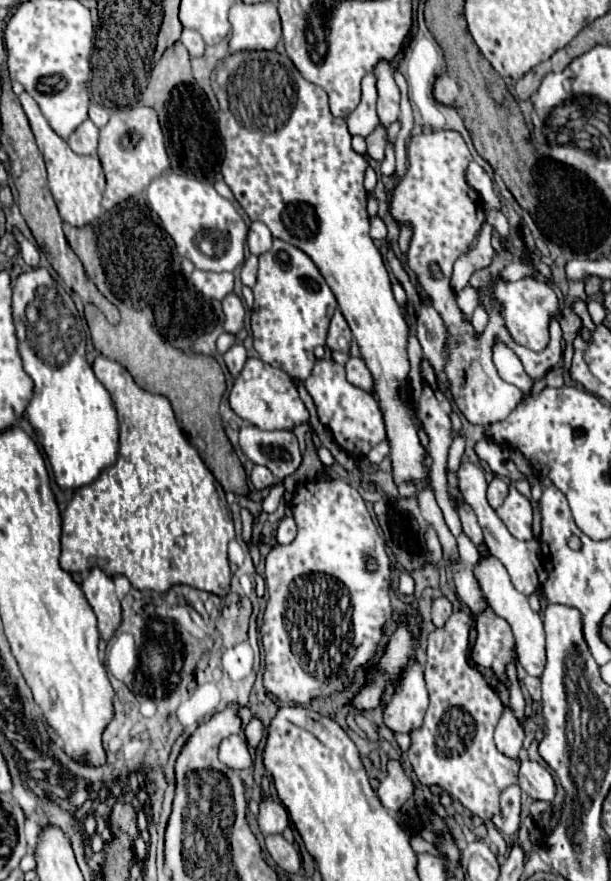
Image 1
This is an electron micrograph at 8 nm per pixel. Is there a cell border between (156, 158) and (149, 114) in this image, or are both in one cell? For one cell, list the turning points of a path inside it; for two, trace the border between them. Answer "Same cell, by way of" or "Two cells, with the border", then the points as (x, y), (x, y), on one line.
Same cell, by way of (152, 148)

